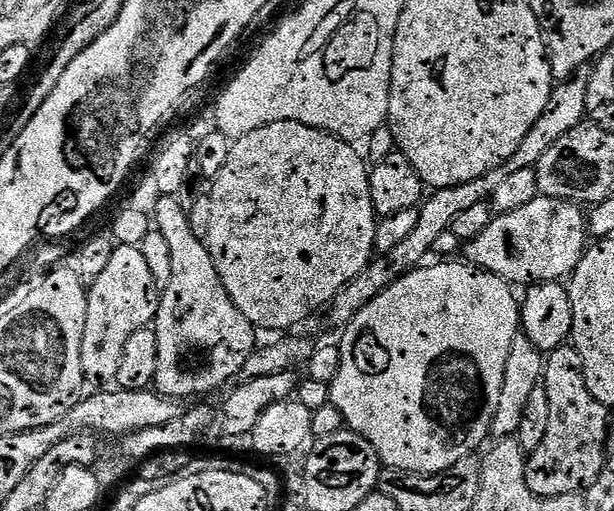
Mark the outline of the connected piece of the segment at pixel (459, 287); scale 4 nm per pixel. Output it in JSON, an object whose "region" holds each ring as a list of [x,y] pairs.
{"region":[[[445,259],[440,263],[441,265],[429,265],[418,267],[411,270],[409,273],[403,274],[389,287],[385,288],[383,292],[378,294],[375,298],[367,303],[366,307],[355,318],[347,324],[342,332],[342,339],[339,340],[338,349],[340,351],[339,372],[335,375],[329,387],[330,404],[339,411],[339,415],[343,415],[345,425],[354,433],[358,433],[363,439],[367,439],[367,443],[371,443],[371,447],[375,447],[377,458],[380,459],[382,466],[385,469],[397,469],[401,473],[412,473],[414,475],[428,475],[430,473],[442,473],[451,467],[455,467],[455,463],[459,463],[459,459],[464,457],[472,457],[478,452],[477,448],[481,444],[484,446],[490,440],[493,432],[493,420],[495,419],[495,407],[499,403],[499,395],[503,391],[503,371],[507,371],[507,355],[511,352],[511,339],[515,339],[521,327],[521,306],[519,304],[519,297],[512,293],[514,290],[511,288],[510,282],[504,281],[501,277],[496,277],[493,273],[488,273],[482,269],[476,269],[474,265],[470,265],[461,259]]]}

